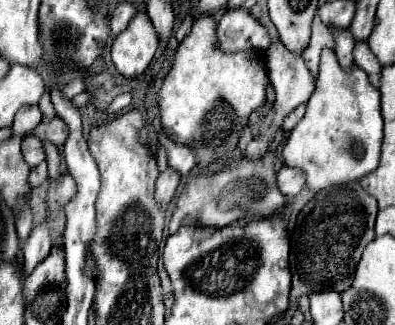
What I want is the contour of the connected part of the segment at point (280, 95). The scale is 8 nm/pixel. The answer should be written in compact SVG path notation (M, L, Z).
M283 43L271 45L271 47L267 49L267 73L269 73L269 79L271 79L271 83L273 83L273 87L275 87L277 101L275 101L273 109L261 119L259 135L257 135L255 139L251 139L249 145L247 145L247 149L245 149L245 157L247 157L247 159L253 159L253 161L261 159L261 157L267 153L269 143L273 141L275 133L281 129L281 123L283 123L285 115L289 115L297 105L307 103L309 97L311 97L311 93L315 91L315 77L313 77L311 71L307 69L303 57L291 53L289 49L285 49Z

